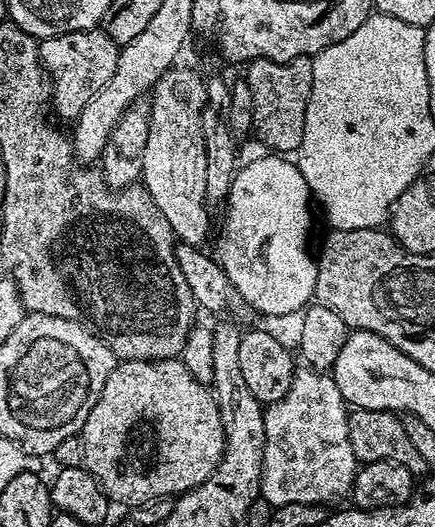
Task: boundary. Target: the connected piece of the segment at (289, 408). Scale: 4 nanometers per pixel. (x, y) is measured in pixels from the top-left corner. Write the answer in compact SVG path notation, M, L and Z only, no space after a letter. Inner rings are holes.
M301 366L293 373L291 390L283 394L283 398L278 404L270 404L265 408L265 445L263 446L263 474L261 475L261 495L262 501L266 500L269 506L278 508L288 504L323 504L332 505L332 500L337 500L340 496L348 497L353 490L353 480L357 477L359 462L351 450L349 441L349 413L350 409L345 403L343 394L339 394L339 386L335 386L332 375L324 372L316 372L308 366Z

